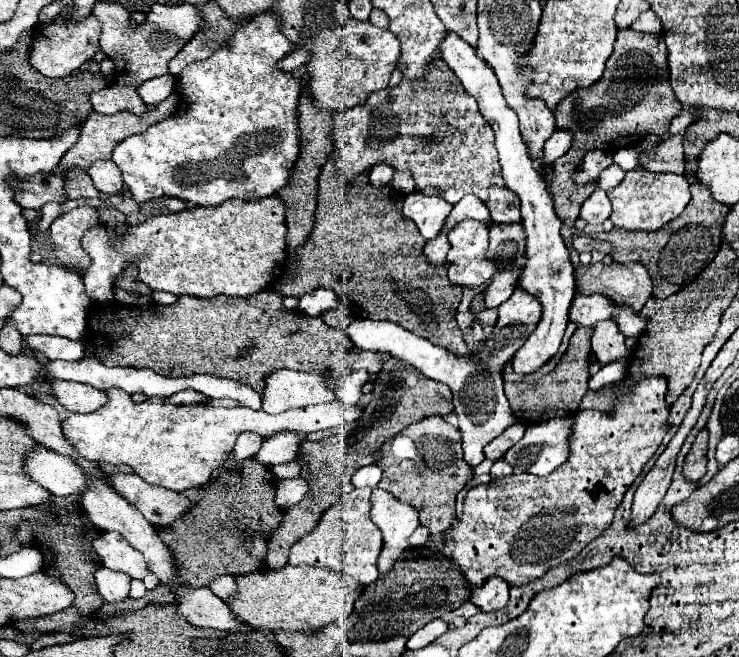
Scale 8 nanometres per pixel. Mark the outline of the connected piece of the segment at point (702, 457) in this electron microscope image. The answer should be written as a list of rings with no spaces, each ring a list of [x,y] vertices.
[[[702,429],[686,455],[684,473],[688,481],[698,481],[706,473],[706,453],[708,453],[708,429]]]

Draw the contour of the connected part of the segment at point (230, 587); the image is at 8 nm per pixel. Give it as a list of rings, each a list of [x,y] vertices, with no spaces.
[[[222,575],[222,577],[216,577],[214,581],[210,581],[210,585],[208,585],[210,589],[212,589],[212,593],[214,595],[218,595],[220,599],[224,599],[226,601],[226,597],[230,597],[230,593],[234,593],[234,577],[226,577],[226,575]]]

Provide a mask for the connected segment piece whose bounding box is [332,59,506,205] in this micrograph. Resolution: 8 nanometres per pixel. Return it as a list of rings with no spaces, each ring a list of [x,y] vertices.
[[[434,59],[430,73],[418,81],[402,79],[394,89],[386,87],[372,93],[364,105],[358,105],[346,113],[336,113],[332,123],[332,137],[334,153],[338,155],[334,165],[340,173],[346,175],[348,181],[364,171],[370,171],[378,163],[388,163],[396,171],[410,171],[416,181],[416,191],[424,195],[440,195],[450,205],[456,205],[468,193],[486,203],[490,187],[506,187],[502,179],[502,167],[496,157],[494,131],[480,115],[474,97],[462,89],[458,77],[442,59]]]

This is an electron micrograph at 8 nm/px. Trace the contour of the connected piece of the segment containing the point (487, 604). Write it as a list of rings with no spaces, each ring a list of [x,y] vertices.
[[[490,577],[490,581],[486,581],[486,585],[472,589],[470,601],[476,607],[480,607],[482,611],[496,611],[508,603],[508,597],[510,597],[508,591],[510,591],[510,587],[502,579]]]

